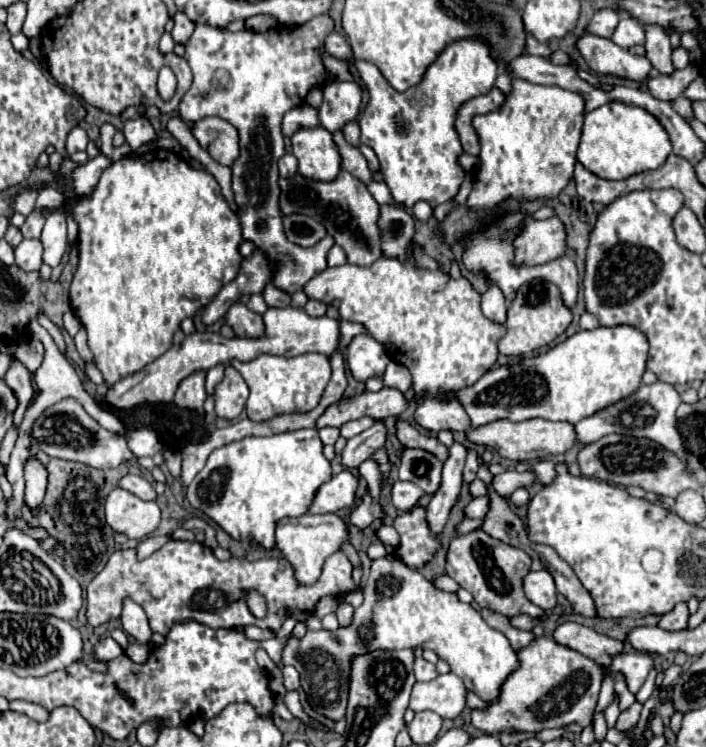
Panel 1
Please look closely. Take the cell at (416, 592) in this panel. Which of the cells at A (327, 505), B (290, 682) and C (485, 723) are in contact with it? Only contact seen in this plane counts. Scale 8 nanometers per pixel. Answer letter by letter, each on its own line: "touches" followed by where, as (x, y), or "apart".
A: apart
B: touches (297, 671)
C: touches (505, 678)

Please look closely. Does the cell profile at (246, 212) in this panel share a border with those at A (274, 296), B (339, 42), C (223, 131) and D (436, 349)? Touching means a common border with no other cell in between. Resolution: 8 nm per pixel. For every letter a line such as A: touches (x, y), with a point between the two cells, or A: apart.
A: touches (280, 289)
B: touches (325, 38)
C: touches (231, 125)
D: touches (313, 277)

